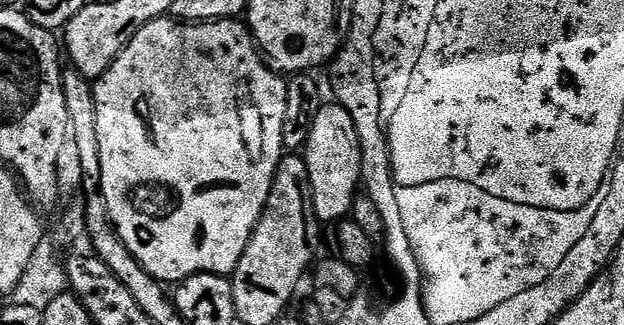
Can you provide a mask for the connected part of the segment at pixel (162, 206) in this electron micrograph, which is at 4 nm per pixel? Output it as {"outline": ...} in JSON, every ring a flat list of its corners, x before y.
{"outline":[[170,16,157,18,152,24,140,28,136,36,132,36,128,45,118,53,118,59,93,83,96,136,100,140,100,193,108,204,112,224,120,240,124,240,128,252,132,252,138,263,163,284,177,284,193,274,233,275,240,256,244,256,252,232,264,212,264,204,274,183,278,161,284,153,282,133,287,79,277,69,267,65,254,41,254,35,240,23,238,20,215,20,187,24]]}

